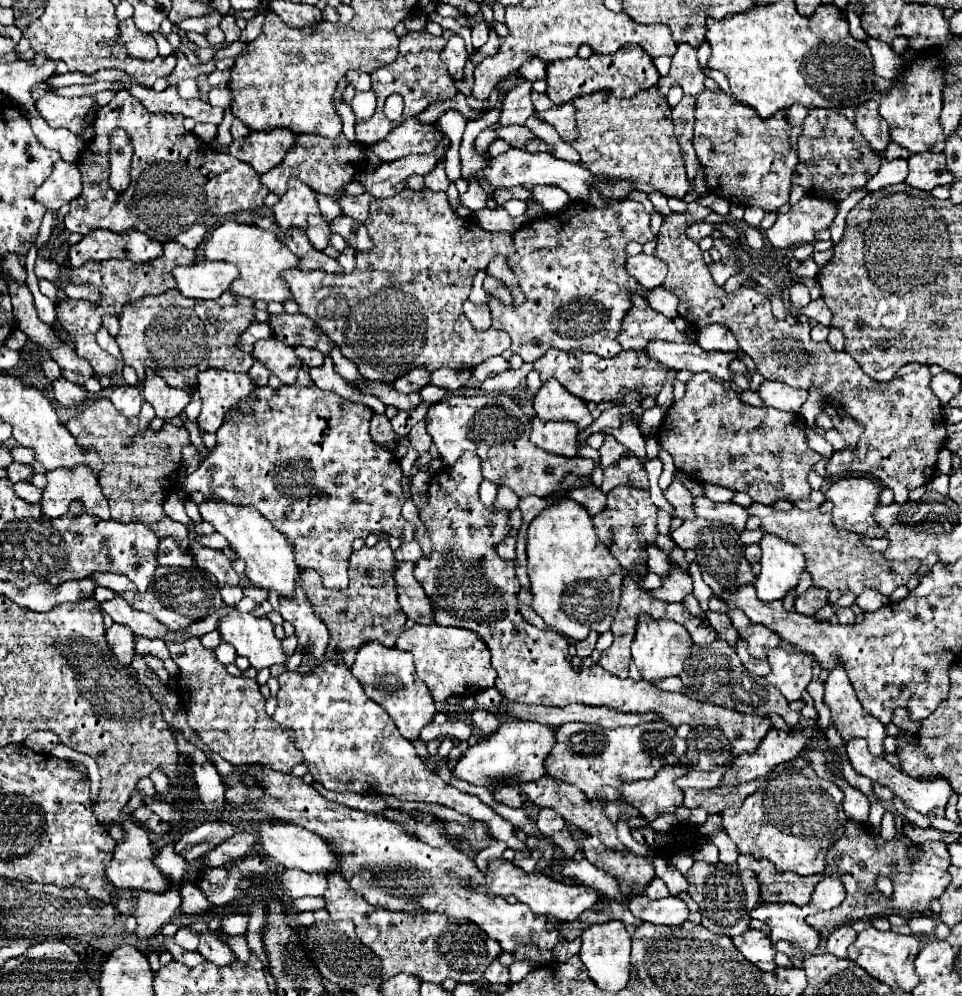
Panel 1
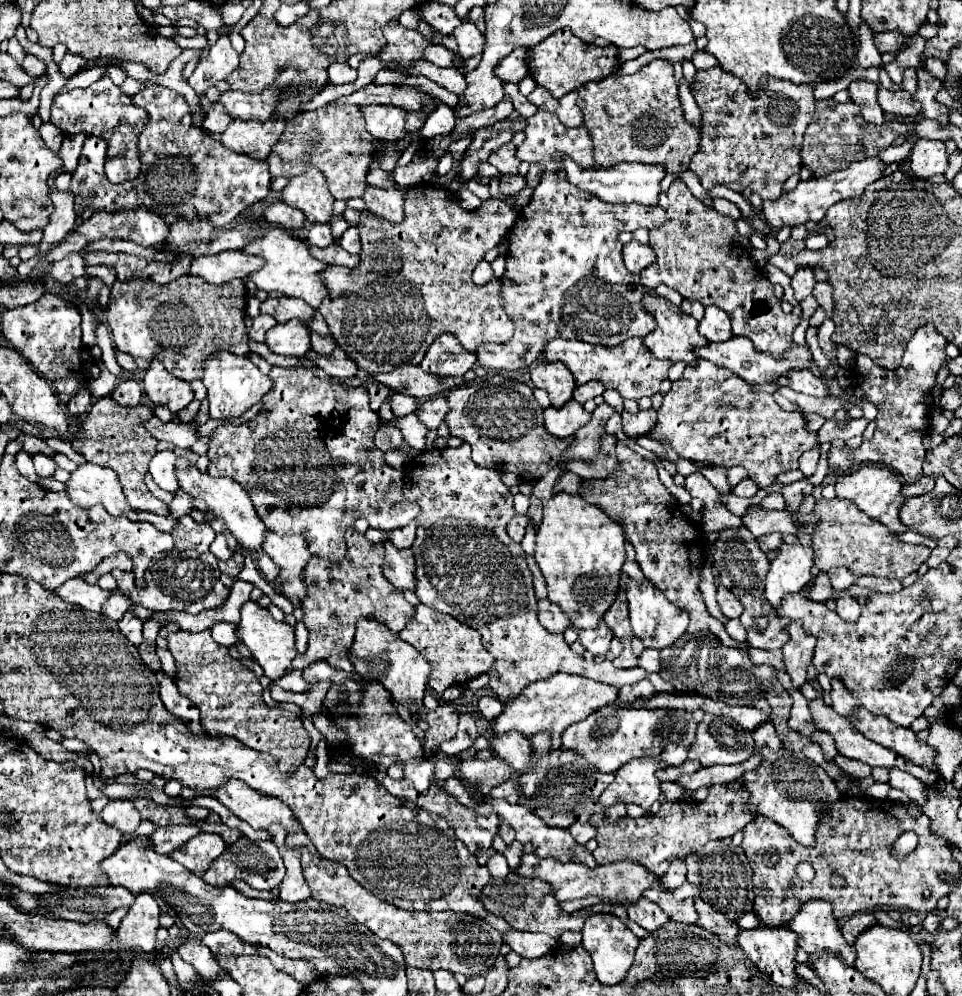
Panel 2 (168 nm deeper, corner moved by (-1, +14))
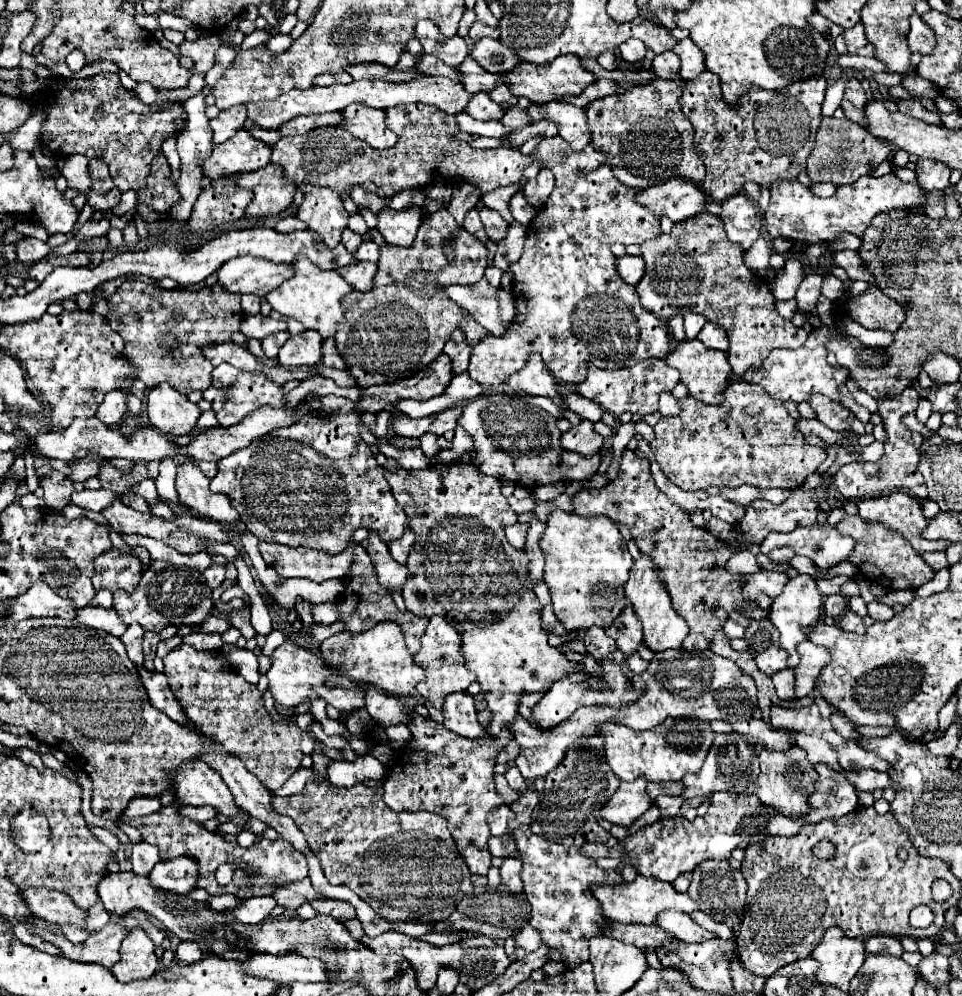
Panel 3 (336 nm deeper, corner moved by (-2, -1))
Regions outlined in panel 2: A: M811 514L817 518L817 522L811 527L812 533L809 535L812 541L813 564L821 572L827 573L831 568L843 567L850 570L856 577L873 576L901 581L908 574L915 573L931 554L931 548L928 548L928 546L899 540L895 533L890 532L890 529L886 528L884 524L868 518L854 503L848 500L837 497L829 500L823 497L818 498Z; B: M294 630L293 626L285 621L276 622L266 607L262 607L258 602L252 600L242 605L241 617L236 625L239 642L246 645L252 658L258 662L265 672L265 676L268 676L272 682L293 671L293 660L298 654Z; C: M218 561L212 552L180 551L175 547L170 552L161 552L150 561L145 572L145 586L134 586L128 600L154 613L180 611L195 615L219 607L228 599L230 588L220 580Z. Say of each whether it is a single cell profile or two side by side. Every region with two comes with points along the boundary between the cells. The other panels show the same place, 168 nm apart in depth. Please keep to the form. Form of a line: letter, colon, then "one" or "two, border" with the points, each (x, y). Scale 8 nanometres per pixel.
A: one
B: one
C: one

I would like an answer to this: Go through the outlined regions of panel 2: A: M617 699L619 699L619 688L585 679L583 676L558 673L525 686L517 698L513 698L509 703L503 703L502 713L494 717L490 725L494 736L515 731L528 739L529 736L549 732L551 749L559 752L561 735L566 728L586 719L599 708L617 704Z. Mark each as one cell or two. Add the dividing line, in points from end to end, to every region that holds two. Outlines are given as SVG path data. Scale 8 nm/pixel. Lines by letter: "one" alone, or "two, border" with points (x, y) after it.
A: one

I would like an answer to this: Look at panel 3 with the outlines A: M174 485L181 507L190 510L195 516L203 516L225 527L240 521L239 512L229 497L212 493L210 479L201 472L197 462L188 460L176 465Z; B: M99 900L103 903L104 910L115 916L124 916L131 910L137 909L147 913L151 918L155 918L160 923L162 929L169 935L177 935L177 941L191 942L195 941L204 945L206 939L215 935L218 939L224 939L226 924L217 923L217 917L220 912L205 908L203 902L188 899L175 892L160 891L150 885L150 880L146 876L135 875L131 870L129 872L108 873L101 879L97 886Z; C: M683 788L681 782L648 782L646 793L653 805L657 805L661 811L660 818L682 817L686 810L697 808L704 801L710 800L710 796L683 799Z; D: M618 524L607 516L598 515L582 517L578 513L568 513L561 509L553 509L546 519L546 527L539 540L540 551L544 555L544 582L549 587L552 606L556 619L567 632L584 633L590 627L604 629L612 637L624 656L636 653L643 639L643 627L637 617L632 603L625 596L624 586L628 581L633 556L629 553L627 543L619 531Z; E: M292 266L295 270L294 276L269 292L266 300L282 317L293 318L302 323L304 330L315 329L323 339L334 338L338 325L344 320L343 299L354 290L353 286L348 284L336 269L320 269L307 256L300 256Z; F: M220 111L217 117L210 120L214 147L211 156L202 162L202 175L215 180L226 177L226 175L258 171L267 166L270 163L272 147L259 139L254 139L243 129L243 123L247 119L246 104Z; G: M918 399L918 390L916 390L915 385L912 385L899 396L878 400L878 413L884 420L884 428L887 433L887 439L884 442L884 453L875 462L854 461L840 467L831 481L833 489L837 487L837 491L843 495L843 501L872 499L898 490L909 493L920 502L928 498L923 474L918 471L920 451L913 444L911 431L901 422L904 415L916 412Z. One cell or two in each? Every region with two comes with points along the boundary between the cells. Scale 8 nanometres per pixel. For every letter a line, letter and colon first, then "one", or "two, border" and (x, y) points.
A: one
B: one
C: two, border (681, 796), (658, 794), (651, 799)
D: two, border (627, 601), (620, 613), (604, 629)
E: one
F: two, border (242, 128), (239, 128), (225, 141), (214, 144)
G: one

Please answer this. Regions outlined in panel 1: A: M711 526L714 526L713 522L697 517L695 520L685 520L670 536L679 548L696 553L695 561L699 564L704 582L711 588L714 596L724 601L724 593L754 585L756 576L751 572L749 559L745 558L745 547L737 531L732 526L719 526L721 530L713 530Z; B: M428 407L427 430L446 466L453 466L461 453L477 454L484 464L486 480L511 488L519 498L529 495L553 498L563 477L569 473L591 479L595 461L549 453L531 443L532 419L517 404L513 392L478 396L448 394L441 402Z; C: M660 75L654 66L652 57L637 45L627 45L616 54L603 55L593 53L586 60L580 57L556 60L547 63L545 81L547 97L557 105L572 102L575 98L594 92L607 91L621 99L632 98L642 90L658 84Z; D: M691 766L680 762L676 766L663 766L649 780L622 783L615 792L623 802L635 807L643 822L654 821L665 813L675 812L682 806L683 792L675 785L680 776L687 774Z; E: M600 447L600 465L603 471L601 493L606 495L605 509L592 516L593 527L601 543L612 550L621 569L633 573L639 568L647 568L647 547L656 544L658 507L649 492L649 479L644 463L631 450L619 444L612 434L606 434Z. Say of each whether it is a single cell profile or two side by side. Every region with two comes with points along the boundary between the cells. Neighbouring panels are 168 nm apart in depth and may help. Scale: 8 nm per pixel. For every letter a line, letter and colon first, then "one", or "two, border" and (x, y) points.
A: one
B: one
C: one
D: one
E: two, border (648, 489), (634, 485), (617, 485), (605, 494)

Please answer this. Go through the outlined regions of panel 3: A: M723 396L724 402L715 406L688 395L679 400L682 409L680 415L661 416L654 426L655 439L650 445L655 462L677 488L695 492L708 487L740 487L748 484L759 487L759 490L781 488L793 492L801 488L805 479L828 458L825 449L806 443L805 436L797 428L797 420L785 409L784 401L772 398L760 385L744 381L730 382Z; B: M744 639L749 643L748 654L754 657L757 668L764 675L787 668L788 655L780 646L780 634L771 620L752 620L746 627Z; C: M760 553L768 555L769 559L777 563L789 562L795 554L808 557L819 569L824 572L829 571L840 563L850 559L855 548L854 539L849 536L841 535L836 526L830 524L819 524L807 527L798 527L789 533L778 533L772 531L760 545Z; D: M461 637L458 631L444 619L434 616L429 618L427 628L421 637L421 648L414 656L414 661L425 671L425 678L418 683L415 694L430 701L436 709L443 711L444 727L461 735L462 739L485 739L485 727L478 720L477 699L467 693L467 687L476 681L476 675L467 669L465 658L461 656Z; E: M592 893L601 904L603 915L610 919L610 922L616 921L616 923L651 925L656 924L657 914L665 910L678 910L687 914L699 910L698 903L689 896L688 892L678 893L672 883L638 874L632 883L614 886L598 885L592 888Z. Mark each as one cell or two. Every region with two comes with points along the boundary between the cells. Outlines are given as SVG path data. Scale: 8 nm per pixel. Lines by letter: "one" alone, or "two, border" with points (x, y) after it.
A: one
B: one
C: two, border (796, 553), (789, 546), (785, 545), (773, 548), (768, 554)
D: two, border (466, 692), (461, 691), (449, 694), (444, 699), (442, 709)
E: one

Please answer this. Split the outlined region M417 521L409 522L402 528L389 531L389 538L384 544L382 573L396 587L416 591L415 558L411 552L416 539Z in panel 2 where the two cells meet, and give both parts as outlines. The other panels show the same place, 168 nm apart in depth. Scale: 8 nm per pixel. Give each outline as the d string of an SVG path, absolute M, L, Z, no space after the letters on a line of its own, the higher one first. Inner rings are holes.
M417 521L409 522L408 525L402 528L389 531L390 543L395 548L412 549L414 539L416 539Z
M386 539L383 544L382 573L384 573L385 578L402 592L406 592L406 590L415 592L417 586L415 558L411 549L395 548L390 543L390 539Z

